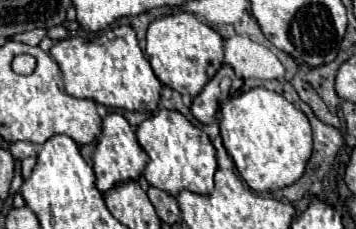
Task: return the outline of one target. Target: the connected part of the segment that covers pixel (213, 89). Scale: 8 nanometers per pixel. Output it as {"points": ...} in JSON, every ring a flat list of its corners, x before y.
{"points":[[221,66,217,70,217,74,205,84,205,88,193,98,191,104,191,114,197,122,201,124,213,124,215,122,215,114,219,108,219,82,221,78,231,78,231,92,237,92,243,84,243,80,239,80,233,72,231,66]]}

